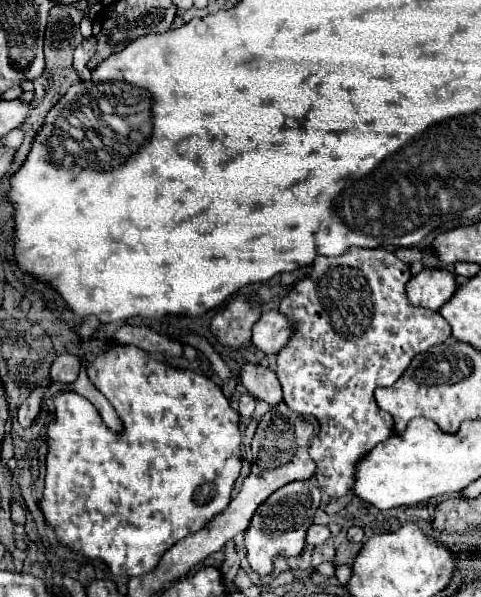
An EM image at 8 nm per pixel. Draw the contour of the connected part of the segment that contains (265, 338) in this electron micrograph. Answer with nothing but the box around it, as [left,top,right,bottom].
[253,311,293,355]

